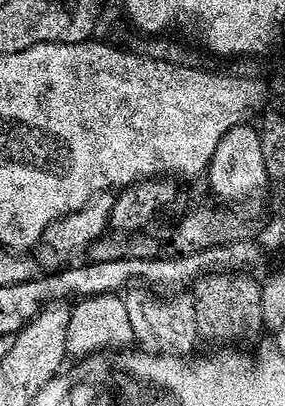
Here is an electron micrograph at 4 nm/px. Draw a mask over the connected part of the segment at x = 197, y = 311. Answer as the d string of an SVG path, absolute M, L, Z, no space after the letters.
M237 270L210 272L196 281L191 288L193 313L197 319L197 335L202 341L214 340L217 346L241 346L244 340L253 340L265 328L261 305L261 284Z

